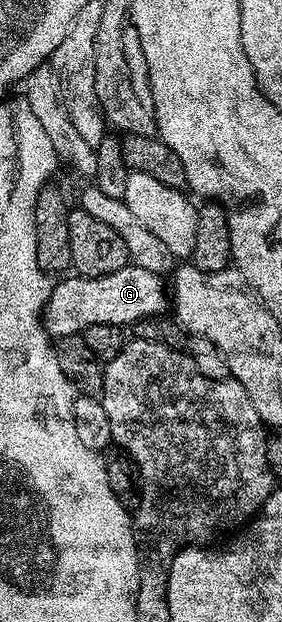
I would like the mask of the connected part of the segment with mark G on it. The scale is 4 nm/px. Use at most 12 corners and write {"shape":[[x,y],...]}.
{"shape":[[130,264],[62,277],[43,311],[53,340],[129,328],[171,306],[166,279]]}

